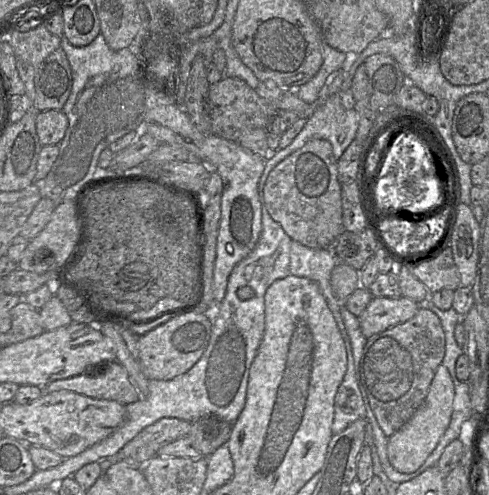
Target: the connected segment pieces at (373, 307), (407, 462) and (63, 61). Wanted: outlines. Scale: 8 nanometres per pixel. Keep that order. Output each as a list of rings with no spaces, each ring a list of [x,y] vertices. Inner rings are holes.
[[[404,296],[373,297],[358,317],[361,331],[368,339],[413,318],[419,308],[420,304]]]
[[[441,363],[436,369],[428,394],[412,417],[388,438],[387,453],[391,465],[401,473],[413,473],[436,448],[449,426],[453,413],[455,386],[448,369]]]
[[[59,47],[34,67],[34,108],[61,110],[72,88],[71,68],[64,51]]]

